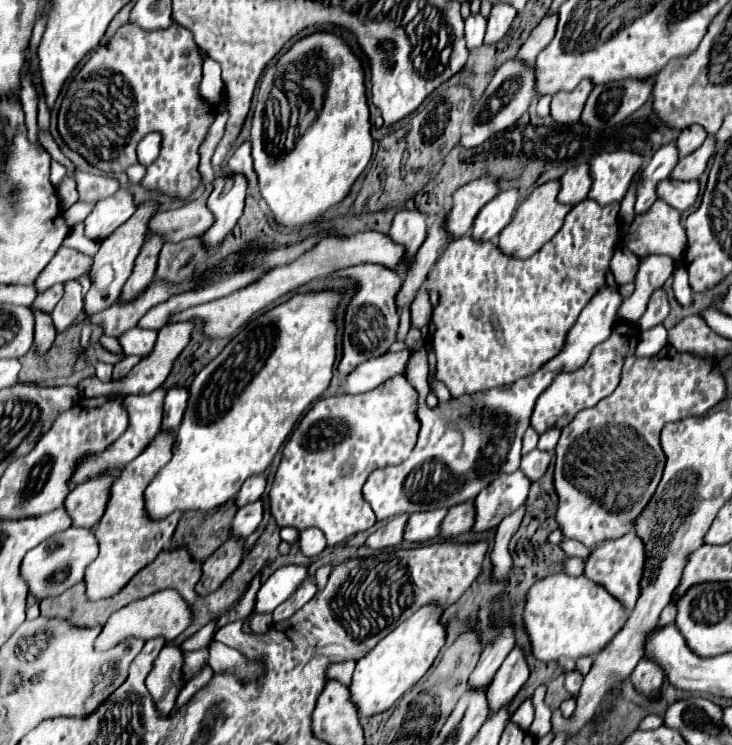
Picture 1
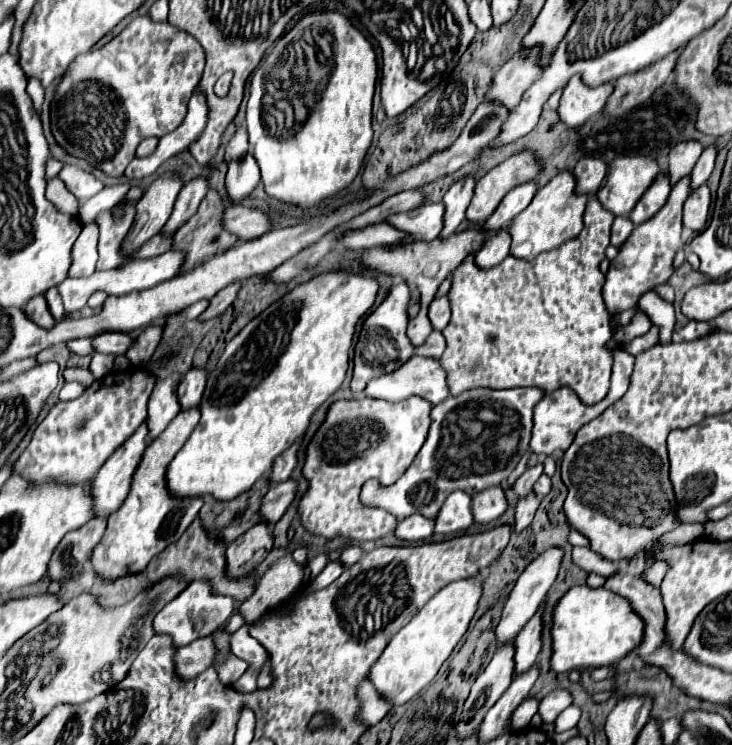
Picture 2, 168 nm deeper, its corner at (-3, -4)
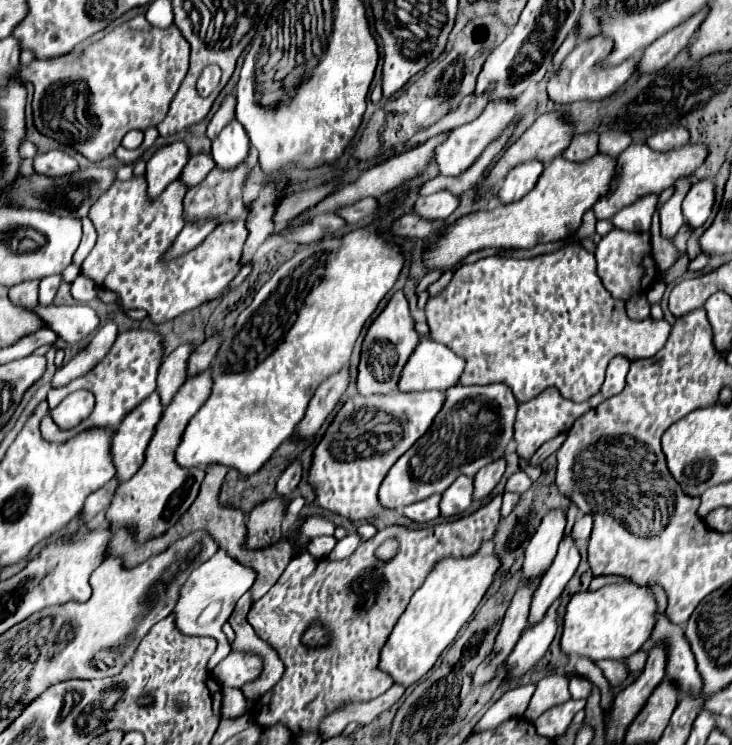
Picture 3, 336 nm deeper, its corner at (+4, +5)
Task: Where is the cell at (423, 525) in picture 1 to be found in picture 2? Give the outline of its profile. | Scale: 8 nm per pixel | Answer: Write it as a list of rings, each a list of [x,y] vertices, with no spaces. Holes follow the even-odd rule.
[[[453,491],[439,515],[435,517],[437,535],[459,535],[473,525],[471,517],[471,497],[463,491]]]

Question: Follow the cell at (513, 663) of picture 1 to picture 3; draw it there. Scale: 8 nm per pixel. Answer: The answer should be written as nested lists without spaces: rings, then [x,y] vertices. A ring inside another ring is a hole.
[[[566,534],[558,546],[558,554],[554,562],[550,564],[550,568],[544,572],[540,580],[540,588],[534,592],[532,610],[530,610],[530,626],[536,624],[546,614],[550,604],[562,594],[568,580],[574,576],[578,564],[580,564],[580,552],[572,536]]]

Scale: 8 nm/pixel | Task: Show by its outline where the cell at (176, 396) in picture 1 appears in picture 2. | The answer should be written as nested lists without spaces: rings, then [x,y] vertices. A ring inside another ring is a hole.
[[[191,369],[183,377],[183,381],[179,383],[179,389],[177,389],[181,411],[199,407],[201,395],[203,395],[203,389],[205,389],[205,379],[207,379],[207,373],[203,369]]]

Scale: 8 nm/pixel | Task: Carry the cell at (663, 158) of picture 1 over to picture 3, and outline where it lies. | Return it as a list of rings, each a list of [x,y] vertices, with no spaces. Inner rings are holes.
[[[644,196],[636,204],[622,208],[610,222],[618,230],[626,232],[648,232],[652,224],[652,216],[658,206],[658,196]]]

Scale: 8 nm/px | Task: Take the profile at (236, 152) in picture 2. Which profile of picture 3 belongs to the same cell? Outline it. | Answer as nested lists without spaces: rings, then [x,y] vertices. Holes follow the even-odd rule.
[[[232,92],[232,94],[228,94],[228,96],[222,100],[220,108],[216,110],[216,114],[212,116],[212,120],[210,120],[208,128],[206,128],[206,136],[208,136],[210,140],[214,140],[216,134],[220,134],[220,130],[234,118],[234,106],[236,106],[236,96],[234,96],[234,92]]]

